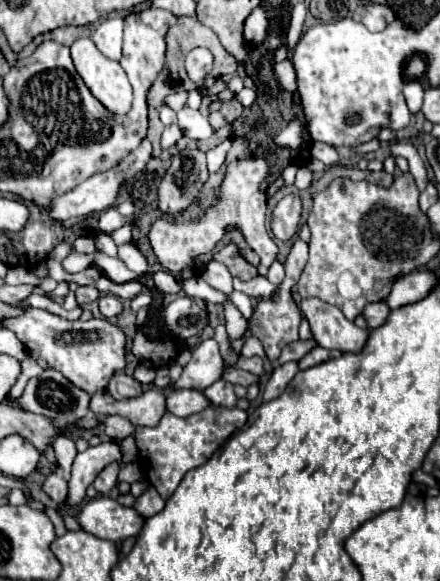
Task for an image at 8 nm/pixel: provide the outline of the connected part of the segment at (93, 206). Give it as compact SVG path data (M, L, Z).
M144 138L144 140L140 142L140 146L138 146L136 150L132 150L120 164L116 164L114 168L110 168L110 170L106 170L106 172L100 172L100 174L90 176L88 180L84 180L82 184L78 184L76 188L72 188L70 192L66 192L66 194L62 194L62 196L54 196L54 198L50 200L50 206L42 206L40 210L42 210L44 214L48 214L50 218L54 218L54 220L66 220L66 218L72 218L72 216L88 216L88 214L102 212L102 210L110 208L110 206L116 202L120 184L122 184L126 178L130 178L132 174L140 172L140 170L146 166L146 162L150 160L150 152L152 152L152 146L150 146L148 138Z

